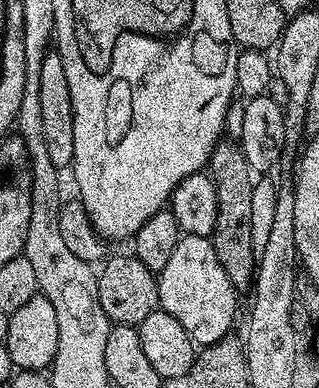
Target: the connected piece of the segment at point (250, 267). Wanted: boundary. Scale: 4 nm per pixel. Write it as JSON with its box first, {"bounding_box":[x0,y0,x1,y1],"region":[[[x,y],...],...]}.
{"bounding_box":[207,141,257,291],"region":[[[231,141],[216,144],[207,169],[217,189],[218,209],[217,222],[210,241],[230,283],[237,291],[248,290],[254,282],[257,264],[257,252],[251,244],[251,195],[255,184],[252,172],[244,159],[242,148]]]}

